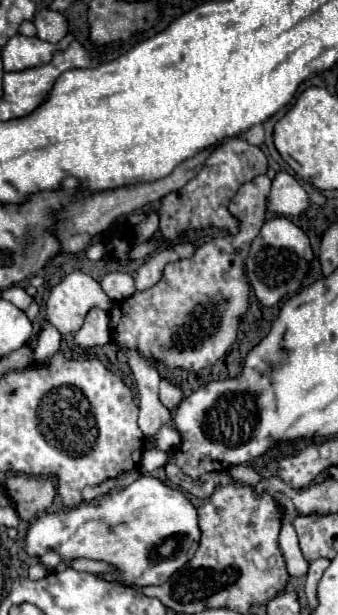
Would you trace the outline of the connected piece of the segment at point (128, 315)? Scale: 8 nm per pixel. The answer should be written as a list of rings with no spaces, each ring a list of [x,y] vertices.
[[[258,176],[244,184],[232,198],[228,210],[240,222],[236,236],[222,236],[202,244],[196,254],[186,260],[172,262],[164,268],[162,280],[130,298],[114,302],[110,308],[112,342],[118,346],[118,362],[128,362],[128,350],[138,350],[150,362],[172,368],[198,372],[212,366],[236,342],[238,326],[248,310],[250,284],[246,278],[244,260],[252,240],[268,212],[270,178]]]

